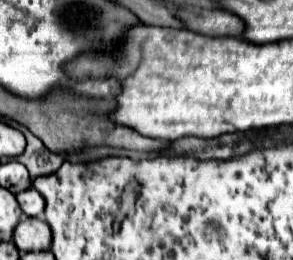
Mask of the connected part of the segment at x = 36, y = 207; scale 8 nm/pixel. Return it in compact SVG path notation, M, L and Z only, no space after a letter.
M26 189L22 193L16 195L22 211L28 215L28 217L42 217L42 211L44 211L44 199L42 195L36 191L36 189Z

